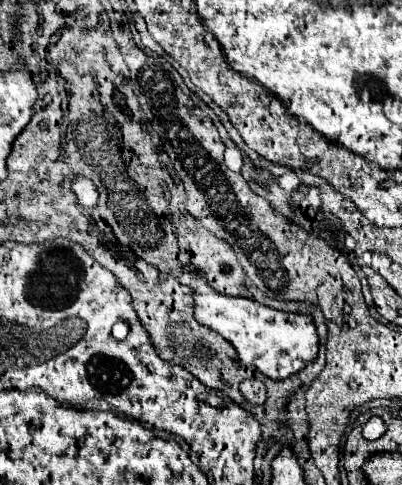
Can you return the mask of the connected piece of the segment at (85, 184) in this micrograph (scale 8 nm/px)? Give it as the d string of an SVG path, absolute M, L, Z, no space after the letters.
M83 176L75 178L73 180L73 192L77 194L77 198L79 198L79 202L83 206L95 206L95 202L97 202L97 188L93 186L93 182L89 178L83 178Z

